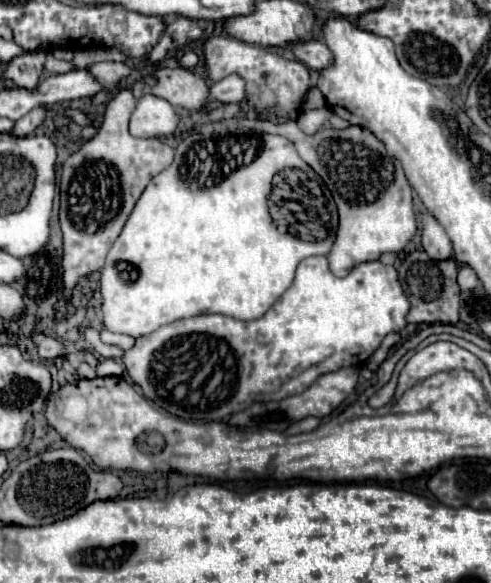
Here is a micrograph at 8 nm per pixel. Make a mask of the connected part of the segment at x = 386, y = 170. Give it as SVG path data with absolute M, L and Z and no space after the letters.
M257 119L255 127L293 141L301 159L311 165L329 187L339 211L337 237L327 255L329 269L335 277L345 277L353 265L377 261L383 253L403 251L407 241L417 231L411 187L405 179L401 163L387 157L385 145L369 129L353 125L343 131L319 129L313 135L305 135L297 127L295 119L281 123Z

